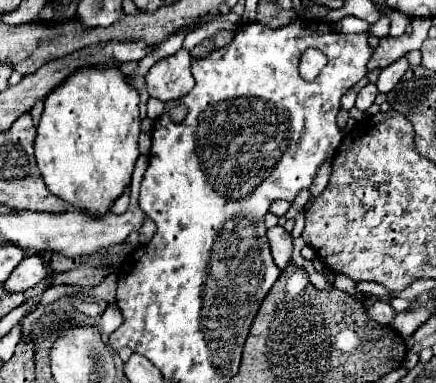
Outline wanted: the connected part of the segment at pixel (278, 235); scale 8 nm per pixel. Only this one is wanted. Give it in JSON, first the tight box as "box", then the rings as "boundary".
{"box":[267,225,293,269],"boundary":[[[279,225],[267,229],[267,237],[269,237],[269,245],[271,245],[271,253],[273,253],[275,265],[279,269],[283,269],[291,261],[293,237],[283,227],[279,227]]]}

